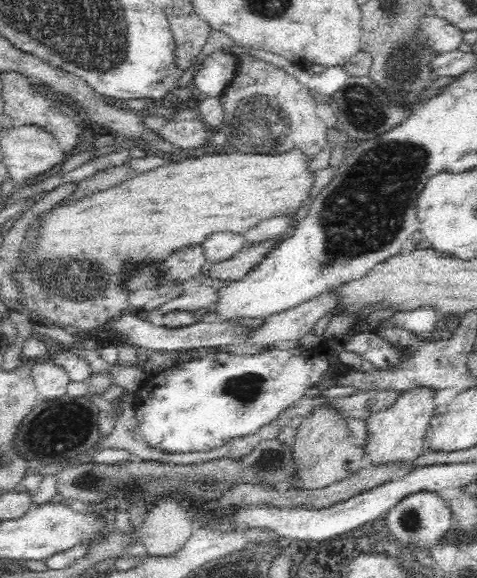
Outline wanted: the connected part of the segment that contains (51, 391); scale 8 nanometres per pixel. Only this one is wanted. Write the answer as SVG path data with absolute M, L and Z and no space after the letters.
M48 363L34 364L31 376L39 395L39 403L66 395L67 385L71 382L64 370Z

